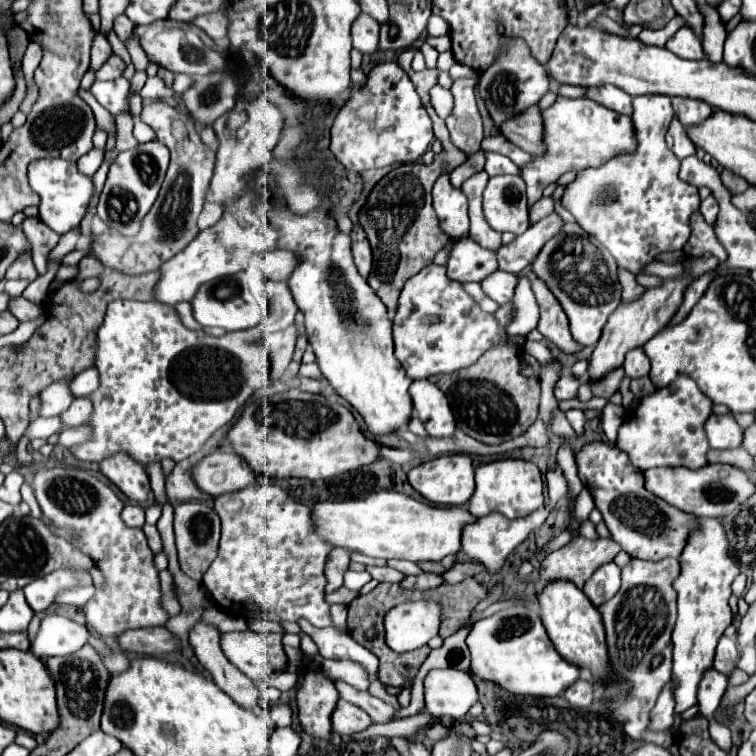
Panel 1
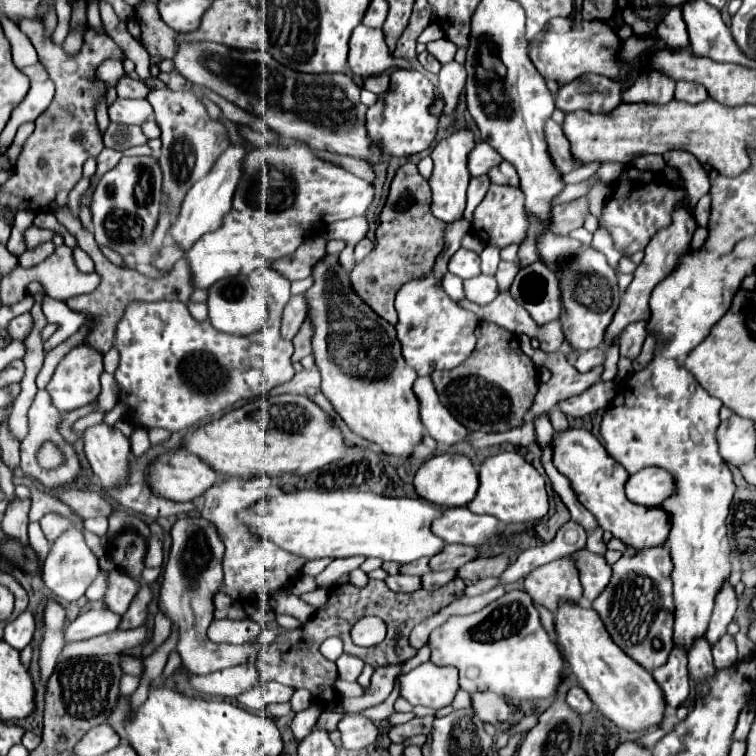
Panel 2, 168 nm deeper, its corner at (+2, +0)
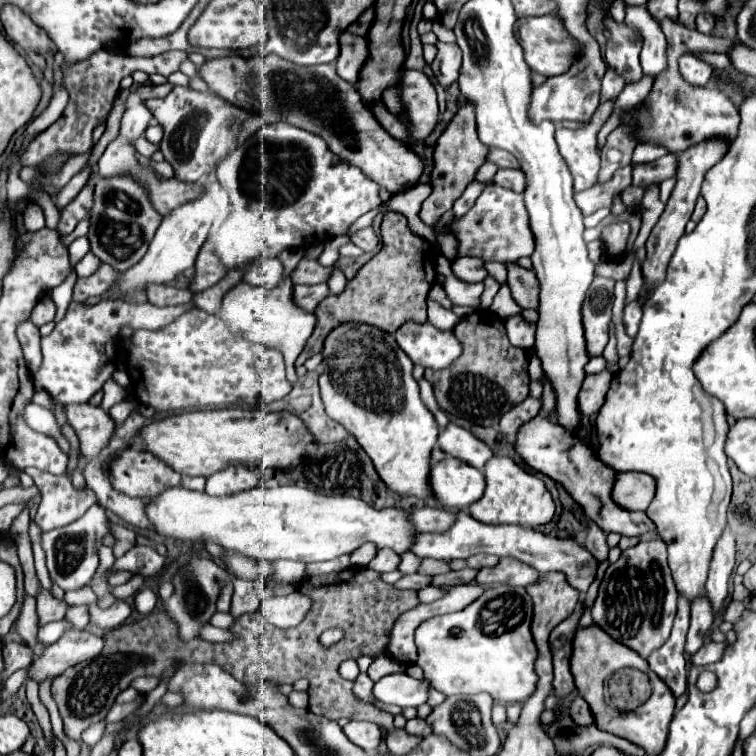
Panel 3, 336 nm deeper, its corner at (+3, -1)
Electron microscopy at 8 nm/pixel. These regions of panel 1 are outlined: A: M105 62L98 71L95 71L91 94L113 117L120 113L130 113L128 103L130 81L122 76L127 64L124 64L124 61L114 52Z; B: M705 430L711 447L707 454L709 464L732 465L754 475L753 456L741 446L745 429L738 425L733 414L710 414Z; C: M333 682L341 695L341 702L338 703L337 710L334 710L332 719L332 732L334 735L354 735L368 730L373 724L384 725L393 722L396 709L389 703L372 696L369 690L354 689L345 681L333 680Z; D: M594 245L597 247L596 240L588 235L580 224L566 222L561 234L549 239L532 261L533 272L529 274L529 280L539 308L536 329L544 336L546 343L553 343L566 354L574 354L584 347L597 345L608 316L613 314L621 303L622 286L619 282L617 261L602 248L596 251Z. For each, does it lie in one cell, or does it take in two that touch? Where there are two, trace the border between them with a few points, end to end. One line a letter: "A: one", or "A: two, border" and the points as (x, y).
A: two, border (123, 76), (113, 79), (95, 80)
B: two, border (741, 446), (733, 449), (711, 449)
C: two, border (341, 700), (346, 700), (359, 706), (373, 723)
D: two, border (532, 272), (545, 282), (554, 295), (568, 320), (568, 329), (573, 340), (581, 348)

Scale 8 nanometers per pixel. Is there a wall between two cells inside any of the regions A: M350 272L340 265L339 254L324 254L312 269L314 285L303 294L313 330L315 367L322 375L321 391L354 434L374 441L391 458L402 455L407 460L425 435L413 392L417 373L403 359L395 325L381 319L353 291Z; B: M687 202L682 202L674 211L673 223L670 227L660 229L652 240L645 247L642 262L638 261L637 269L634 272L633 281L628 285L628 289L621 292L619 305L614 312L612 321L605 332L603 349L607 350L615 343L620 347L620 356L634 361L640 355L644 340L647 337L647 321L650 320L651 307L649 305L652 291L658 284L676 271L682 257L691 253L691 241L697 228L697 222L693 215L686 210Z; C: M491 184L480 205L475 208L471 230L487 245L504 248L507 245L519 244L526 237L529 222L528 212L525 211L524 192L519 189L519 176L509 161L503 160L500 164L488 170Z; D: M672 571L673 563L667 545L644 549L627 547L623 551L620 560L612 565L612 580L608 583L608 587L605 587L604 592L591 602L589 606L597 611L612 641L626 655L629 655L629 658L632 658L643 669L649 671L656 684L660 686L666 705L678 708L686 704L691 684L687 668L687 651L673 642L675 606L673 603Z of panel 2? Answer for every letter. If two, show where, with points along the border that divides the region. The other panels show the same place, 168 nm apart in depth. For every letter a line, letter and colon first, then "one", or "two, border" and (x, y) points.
A: one
B: two, border (646, 322), (643, 320), (632, 322), (619, 334), (617, 343)
C: two, border (491, 183), (505, 185), (518, 186)
D: two, border (676, 645), (668, 653), (667, 658), (650, 673)

